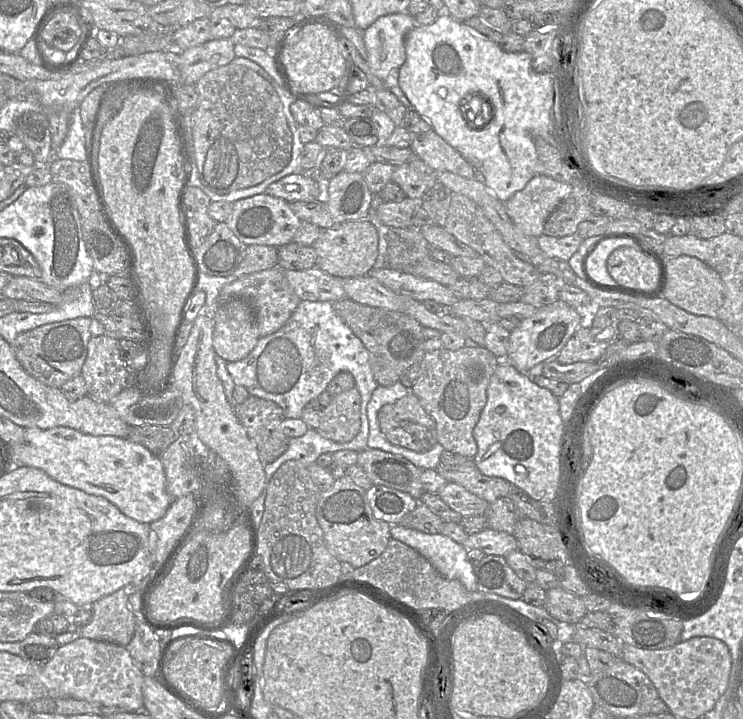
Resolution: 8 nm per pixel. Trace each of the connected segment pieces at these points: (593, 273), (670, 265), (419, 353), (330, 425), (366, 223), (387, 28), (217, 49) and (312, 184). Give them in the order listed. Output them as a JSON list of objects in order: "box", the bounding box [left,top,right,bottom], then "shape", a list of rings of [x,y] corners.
[{"box":[586,238,634,286],"shape":[[[611,238],[601,241],[587,258],[586,268],[589,276],[606,286],[617,283],[607,270],[607,259],[619,247],[634,247],[632,241],[624,238]]]},{"box":[665,255,725,318],"shape":[[[687,255],[667,258],[666,269],[665,299],[688,313],[717,318],[718,310],[724,303],[725,286],[714,269],[698,258]]]},{"box":[330,298,425,386],"shape":[[[348,298],[330,301],[335,313],[362,341],[369,353],[369,362],[379,386],[390,386],[411,365],[421,362],[425,355],[423,326],[407,313],[372,307]]]},{"box":[318,387,361,442],"shape":[[[356,387],[333,395],[331,402],[323,409],[318,433],[335,442],[349,442],[358,434],[361,396]]]},{"box":[312,218,379,277],"shape":[[[368,218],[348,221],[322,230],[312,245],[317,254],[316,266],[335,277],[358,277],[369,274],[378,256],[379,236]]]},{"box":[363,13,415,81],"shape":[[[409,13],[379,17],[363,33],[372,73],[385,81],[390,71],[400,69],[406,60],[405,37],[415,26]]]},{"box":[179,38,236,84],"shape":[[[230,38],[207,42],[179,51],[180,83],[196,84],[207,72],[227,65],[236,57]]]},{"box":[266,173,323,203],"shape":[[[295,173],[270,184],[266,193],[285,200],[288,203],[297,201],[316,201],[323,196],[322,185],[315,176]]]}]

